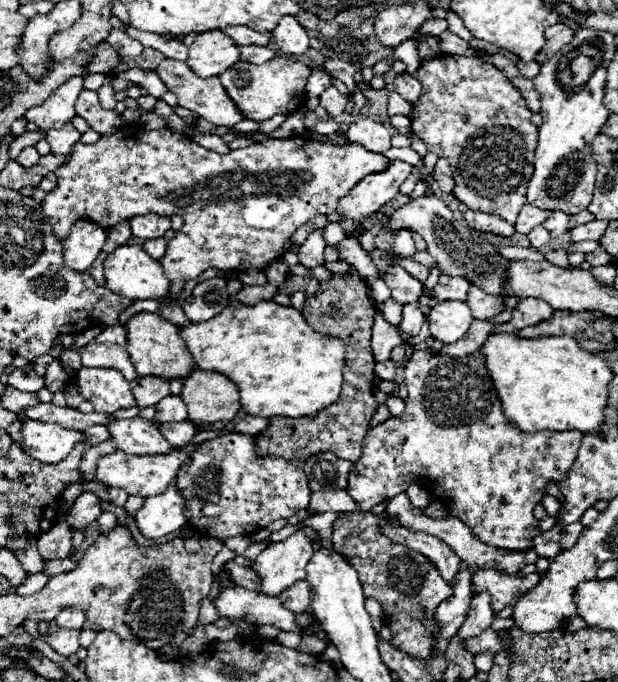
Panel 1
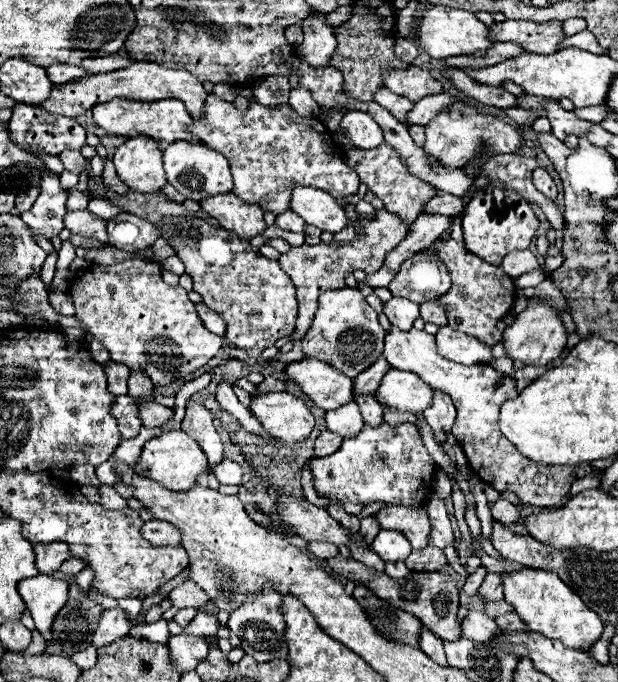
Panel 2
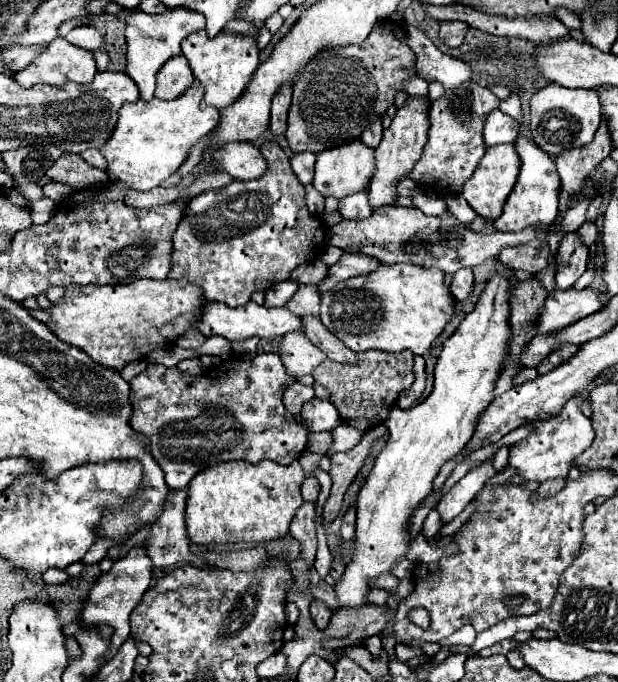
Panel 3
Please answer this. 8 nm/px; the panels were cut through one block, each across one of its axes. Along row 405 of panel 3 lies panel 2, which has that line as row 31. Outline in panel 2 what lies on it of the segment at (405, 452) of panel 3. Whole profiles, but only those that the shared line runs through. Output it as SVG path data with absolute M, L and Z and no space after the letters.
M434 6L426 10L426 14L420 18L416 32L416 40L420 46L436 60L444 60L450 56L462 56L462 54L474 54L482 50L490 50L494 42L488 40L488 26L482 24L472 12L448 8L448 6Z

